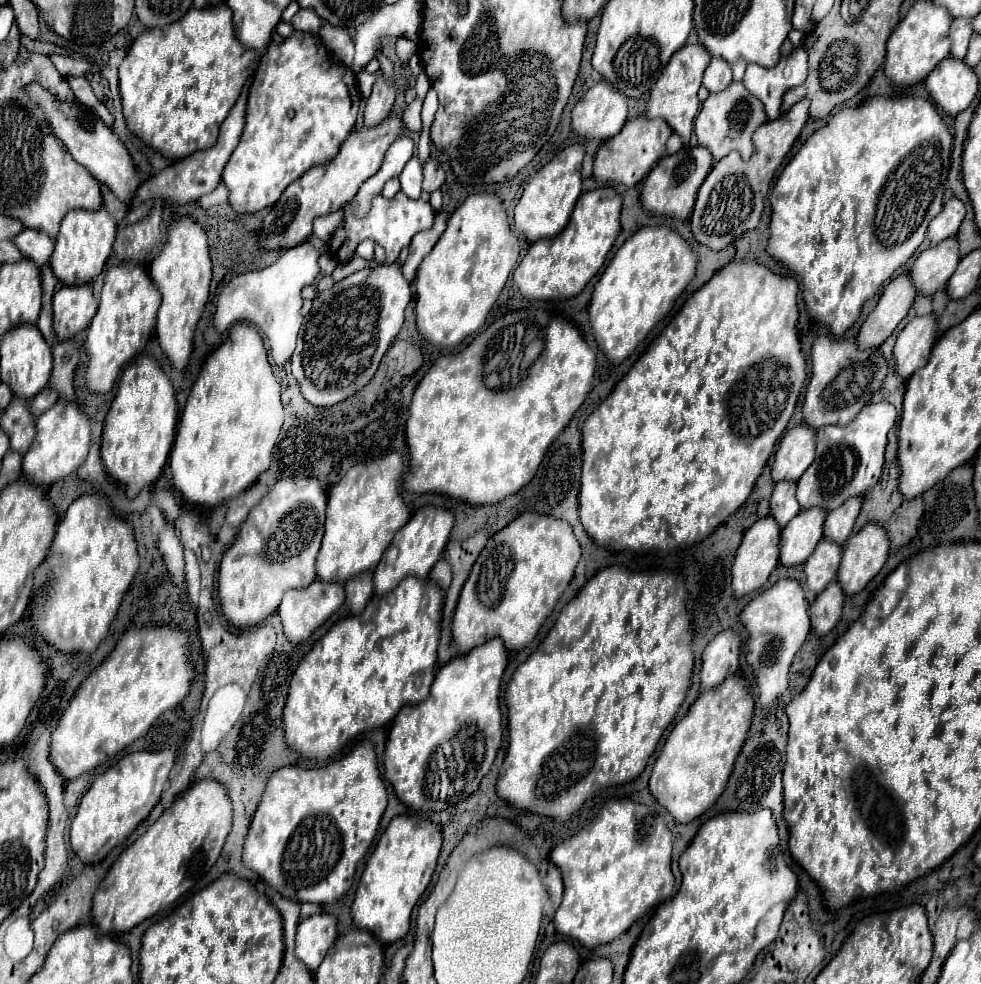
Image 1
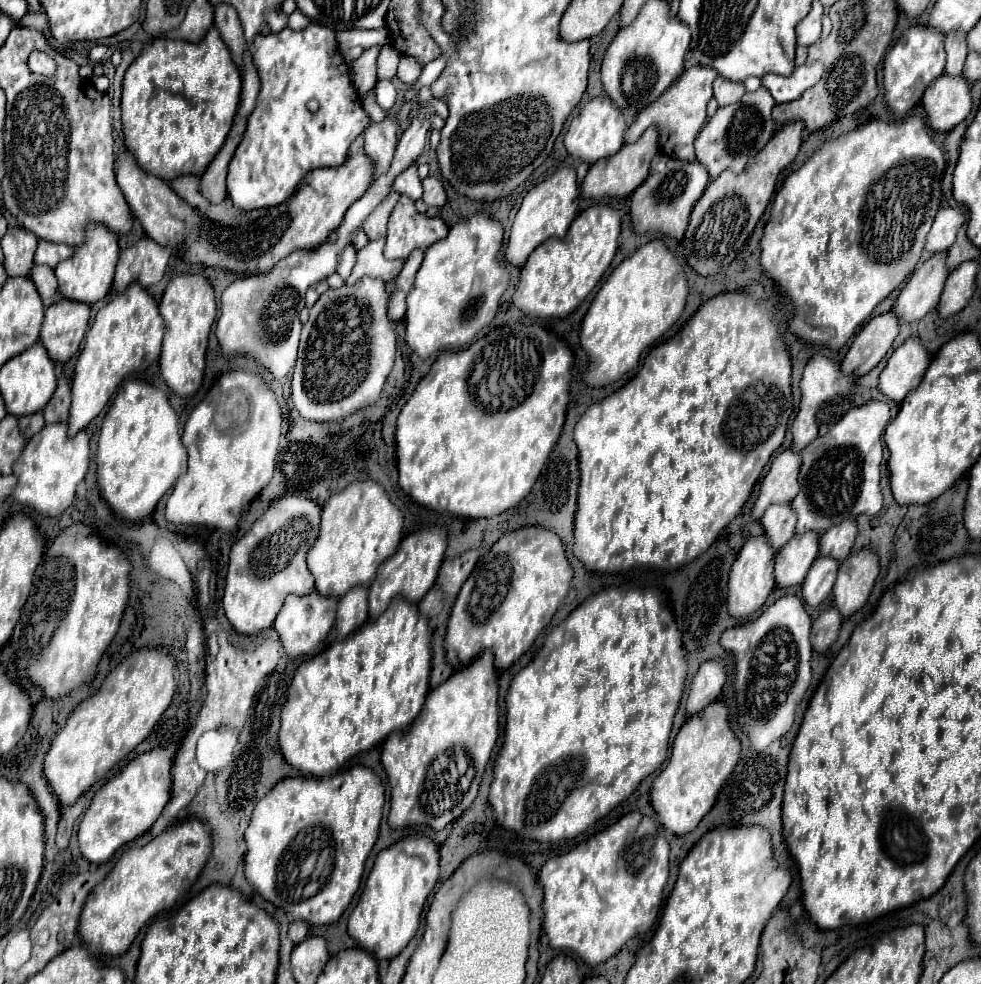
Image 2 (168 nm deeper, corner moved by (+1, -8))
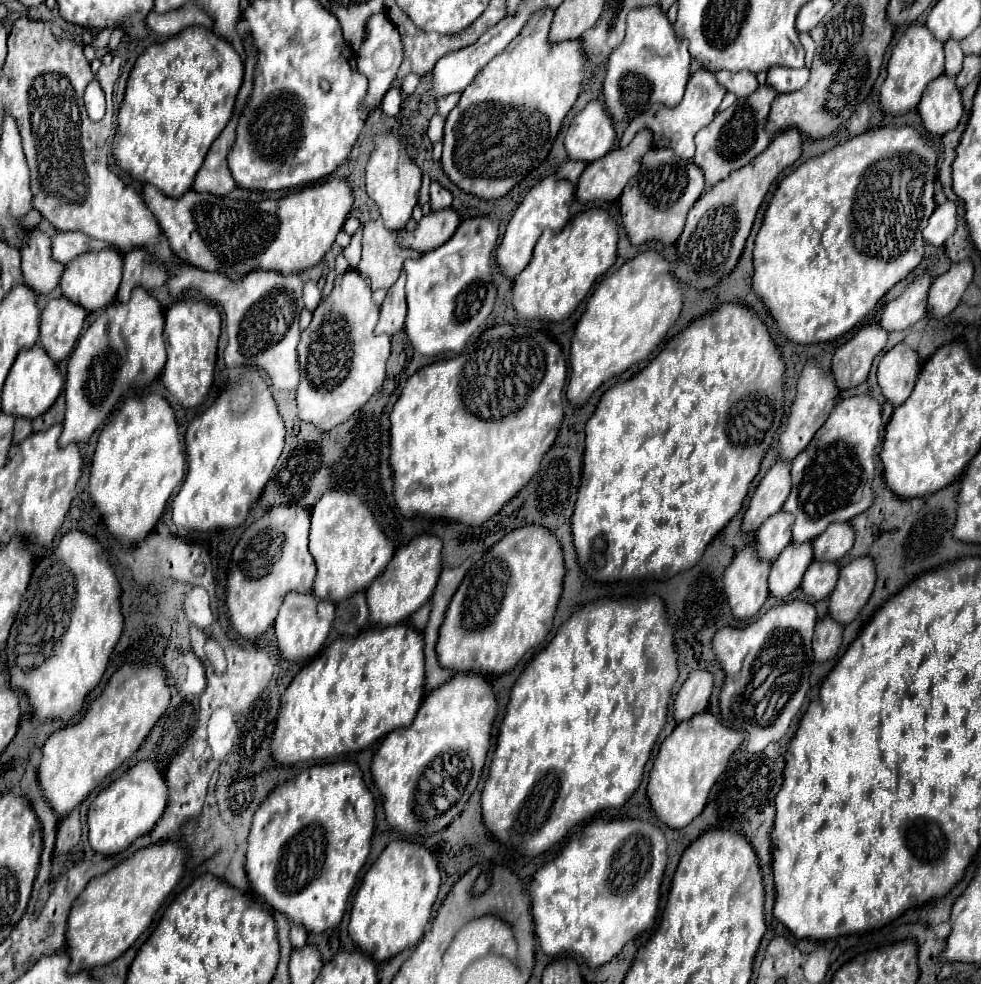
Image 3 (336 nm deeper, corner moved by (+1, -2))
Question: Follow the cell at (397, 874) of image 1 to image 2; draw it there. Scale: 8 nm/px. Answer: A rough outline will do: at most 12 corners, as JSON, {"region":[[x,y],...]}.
{"region":[[405,837],[377,855],[349,935],[377,959],[415,937],[439,847]]}

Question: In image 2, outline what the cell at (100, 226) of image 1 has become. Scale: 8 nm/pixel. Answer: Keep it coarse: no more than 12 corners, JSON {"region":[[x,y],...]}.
{"region":[[87,225],[55,267],[65,299],[95,303],[113,283],[117,235]]}

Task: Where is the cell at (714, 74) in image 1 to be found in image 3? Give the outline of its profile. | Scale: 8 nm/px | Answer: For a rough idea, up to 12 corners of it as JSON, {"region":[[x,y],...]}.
{"region":[[719,71],[727,91],[747,99],[759,87],[755,73]]}

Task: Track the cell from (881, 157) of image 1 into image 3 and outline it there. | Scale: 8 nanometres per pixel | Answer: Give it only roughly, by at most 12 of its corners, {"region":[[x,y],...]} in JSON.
{"region":[[879,127],[785,177],[753,291],[793,343],[923,259],[937,153]]}

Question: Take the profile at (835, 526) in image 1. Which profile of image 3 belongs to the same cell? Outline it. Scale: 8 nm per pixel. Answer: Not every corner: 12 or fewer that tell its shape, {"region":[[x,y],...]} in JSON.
{"region":[[833,523],[813,539],[819,561],[839,561],[849,553],[855,531]]}

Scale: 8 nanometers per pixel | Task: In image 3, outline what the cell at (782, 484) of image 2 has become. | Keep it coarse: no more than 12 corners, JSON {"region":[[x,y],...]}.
{"region":[[777,461],[761,479],[741,525],[757,531],[791,491],[791,463]]}

